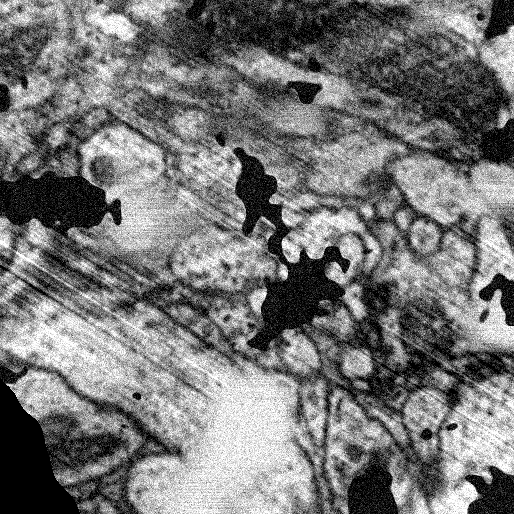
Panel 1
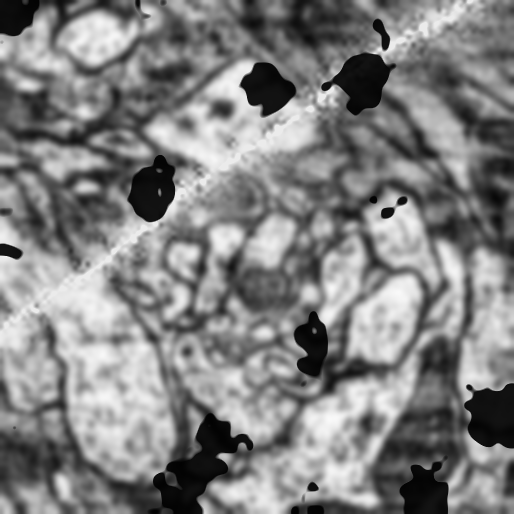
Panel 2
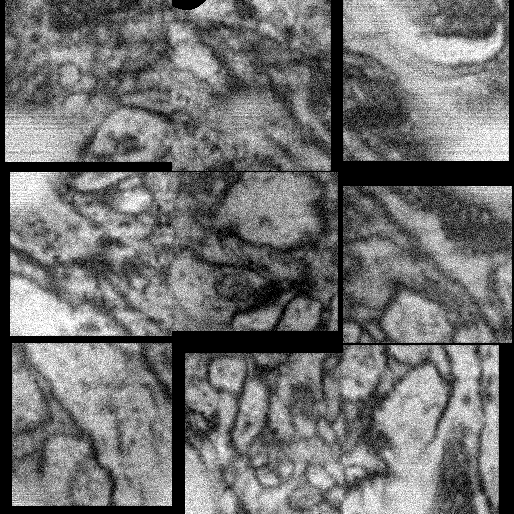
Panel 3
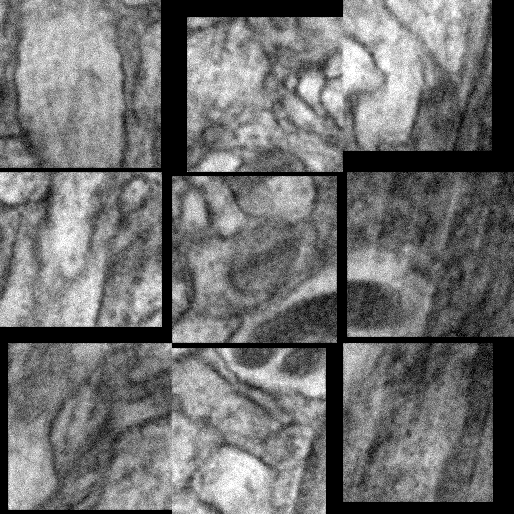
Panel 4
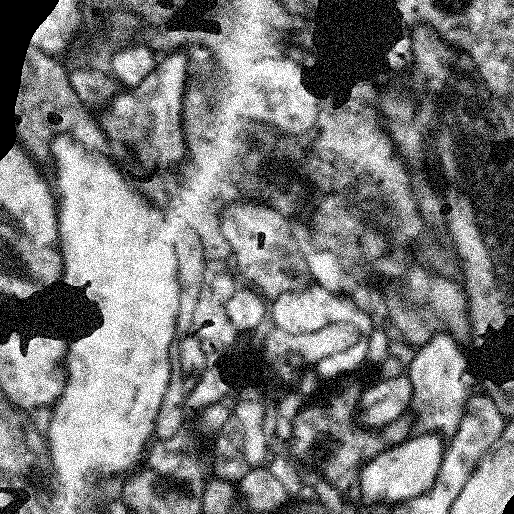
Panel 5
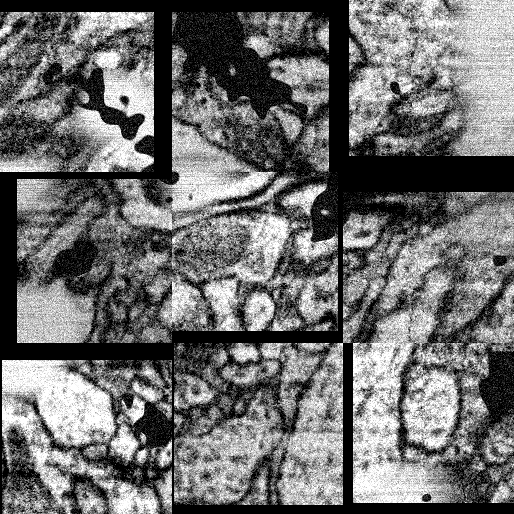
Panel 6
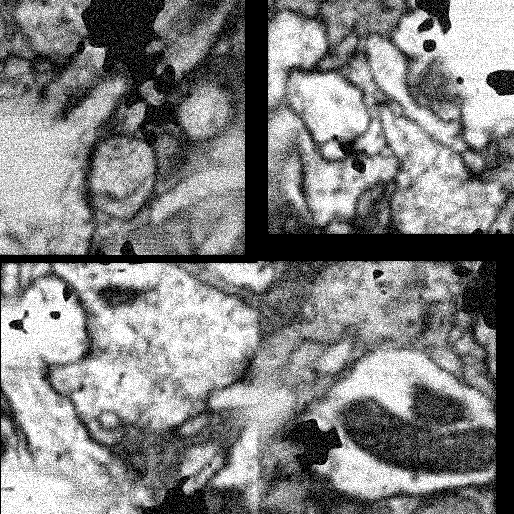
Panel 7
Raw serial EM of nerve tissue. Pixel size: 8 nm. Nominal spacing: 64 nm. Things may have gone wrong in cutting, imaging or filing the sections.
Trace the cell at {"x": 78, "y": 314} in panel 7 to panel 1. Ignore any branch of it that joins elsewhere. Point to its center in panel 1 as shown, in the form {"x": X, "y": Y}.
{"x": 116, "y": 161}

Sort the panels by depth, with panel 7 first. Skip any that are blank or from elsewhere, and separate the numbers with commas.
7, 4, 6, 2, 3, 5, 1

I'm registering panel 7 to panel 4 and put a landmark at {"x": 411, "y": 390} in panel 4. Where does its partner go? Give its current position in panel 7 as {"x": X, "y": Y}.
{"x": 359, "y": 322}

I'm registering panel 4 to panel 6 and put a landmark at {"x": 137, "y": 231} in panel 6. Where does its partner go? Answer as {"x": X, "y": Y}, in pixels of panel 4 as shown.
{"x": 374, "y": 252}

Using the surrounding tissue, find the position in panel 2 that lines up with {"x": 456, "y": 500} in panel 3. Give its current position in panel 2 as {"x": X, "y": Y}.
{"x": 433, "y": 402}

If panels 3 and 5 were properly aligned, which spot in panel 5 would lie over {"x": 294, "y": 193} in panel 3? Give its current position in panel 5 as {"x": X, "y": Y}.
{"x": 397, "y": 233}

